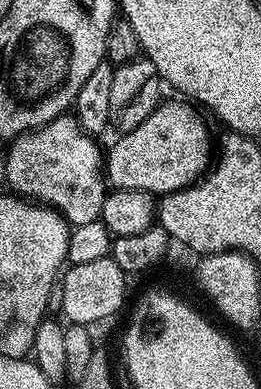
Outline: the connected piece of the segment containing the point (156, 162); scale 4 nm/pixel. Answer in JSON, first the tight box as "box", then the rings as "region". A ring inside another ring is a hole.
{"box":[102,104,210,195],"region":[[[161,104],[159,107],[155,108],[151,115],[145,119],[144,122],[138,127],[134,127],[133,130],[128,132],[121,132],[119,134],[120,138],[117,139],[116,142],[113,143],[109,149],[106,149],[106,160],[103,162],[102,169],[106,174],[106,181],[112,189],[142,189],[145,193],[150,193],[153,195],[163,195],[166,193],[173,193],[178,189],[184,189],[185,186],[193,184],[200,180],[201,177],[205,176],[207,165],[209,166],[210,157],[208,161],[208,131],[204,127],[200,117],[198,114],[194,113],[188,106],[186,105],[165,105]]]}

